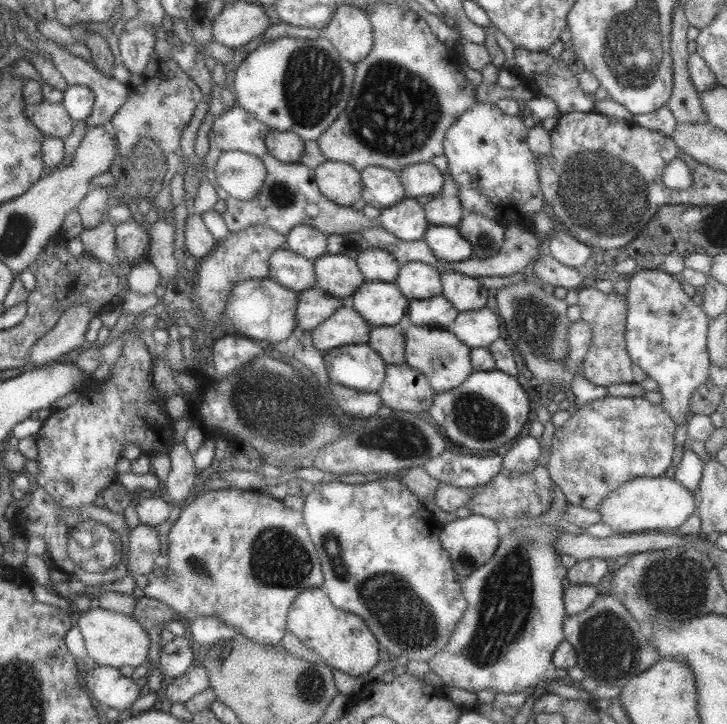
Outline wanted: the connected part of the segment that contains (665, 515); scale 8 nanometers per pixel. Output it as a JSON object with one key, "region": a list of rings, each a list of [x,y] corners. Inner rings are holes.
{"region":[[[637,477],[610,492],[598,506],[601,522],[615,534],[647,531],[673,532],[692,515],[695,500],[690,490],[672,478]]]}

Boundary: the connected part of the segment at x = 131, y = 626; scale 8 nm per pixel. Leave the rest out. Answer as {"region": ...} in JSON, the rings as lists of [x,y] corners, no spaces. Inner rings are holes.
{"region":[[[95,608],[80,612],[77,618],[77,628],[83,638],[86,656],[91,658],[95,665],[119,669],[123,666],[135,667],[144,665],[148,656],[148,634],[140,627],[132,616]]]}

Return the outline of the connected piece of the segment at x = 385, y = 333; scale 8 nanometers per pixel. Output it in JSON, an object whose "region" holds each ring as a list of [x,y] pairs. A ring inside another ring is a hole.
{"region":[[[405,322],[391,326],[372,327],[366,343],[383,359],[386,365],[403,363],[404,330]]]}

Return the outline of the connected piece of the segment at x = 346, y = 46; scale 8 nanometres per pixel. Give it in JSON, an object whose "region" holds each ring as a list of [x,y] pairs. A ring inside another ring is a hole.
{"region":[[[341,3],[323,28],[322,35],[329,39],[340,58],[355,65],[371,51],[372,32],[364,8]]]}

